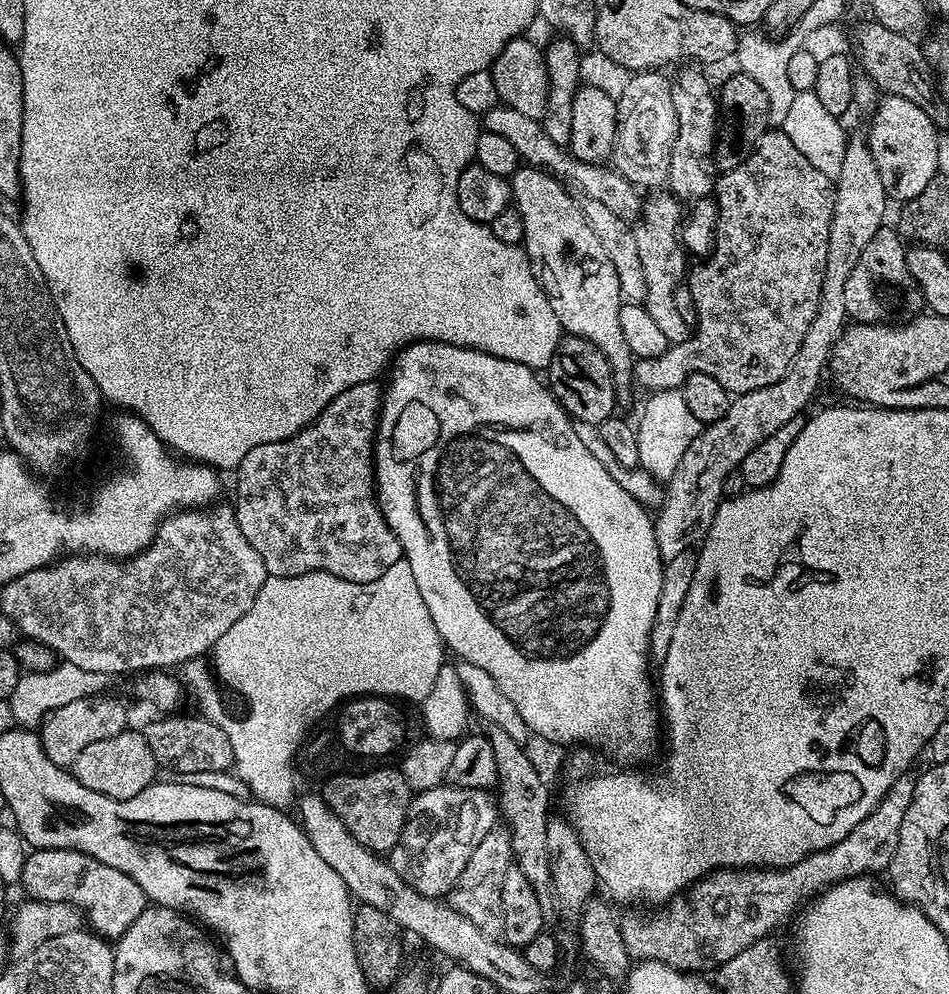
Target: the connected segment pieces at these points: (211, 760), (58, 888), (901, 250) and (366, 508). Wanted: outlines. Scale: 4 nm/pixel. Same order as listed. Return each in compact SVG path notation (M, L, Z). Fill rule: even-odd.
M164 714L146 728L148 745L154 750L157 765L173 768L176 772L224 772L233 767L234 750L230 750L230 738L226 738L226 730L214 726L214 722L205 720L199 714L180 716L181 714Z
M37 848L29 851L25 855L18 884L28 891L27 895L33 900L66 902L71 899L72 904L84 913L87 927L101 938L120 937L150 904L142 886L138 886L130 874L122 874L122 870L106 866L106 862L98 862L69 848ZM63 860L72 860L72 868L65 872L56 868L56 864Z
M885 226L880 229L866 250L862 250L850 278L846 278L846 310L848 320L858 324L882 324L897 318L912 318L924 308L924 298L920 293L918 282L906 266L906 244L899 231Z
M367 380L358 386L350 386L350 390L342 390L338 398L334 398L322 410L318 419L312 421L307 428L302 429L298 435L291 436L278 442L266 442L262 446L254 446L242 458L240 467L235 469L236 476L236 500L234 507L236 509L236 521L246 536L246 542L258 550L258 558L266 566L269 576L301 576L307 572L329 572L346 582L374 582L374 578L382 578L394 562L402 558L400 550L400 540L390 530L386 522L384 513L381 512L379 504L376 502L376 493L374 491L374 441L376 439L376 425L380 418L380 402L382 399L382 388L376 380Z

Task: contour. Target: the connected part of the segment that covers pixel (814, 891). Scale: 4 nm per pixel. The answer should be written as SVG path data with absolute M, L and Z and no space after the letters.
M905 774L897 778L894 786L890 786L884 800L870 813L842 842L830 846L821 852L810 854L806 859L792 864L789 868L779 870L735 870L721 869L700 877L683 894L673 896L652 917L643 916L640 912L632 912L629 916L619 917L622 930L622 942L626 946L629 957L633 961L660 960L672 968L693 974L708 974L730 962L741 950L746 950L754 942L765 939L779 924L795 917L805 902L819 897L823 888L831 889L843 880L851 880L854 876L868 876L883 873L898 850L898 838L902 834L902 822L906 819L906 810L910 810L910 798L914 798L915 779Z

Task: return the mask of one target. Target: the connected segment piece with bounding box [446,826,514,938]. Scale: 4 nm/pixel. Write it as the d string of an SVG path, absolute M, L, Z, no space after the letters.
M504 826L491 828L486 838L482 838L482 842L474 846L474 854L470 854L466 870L462 870L458 882L446 897L447 903L451 904L453 910L468 918L486 936L503 937L502 878L513 864L511 831Z

